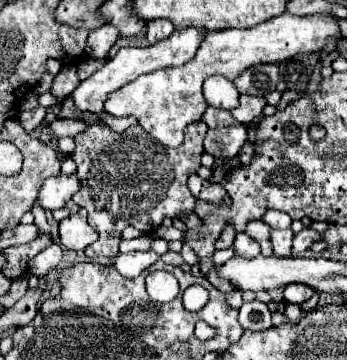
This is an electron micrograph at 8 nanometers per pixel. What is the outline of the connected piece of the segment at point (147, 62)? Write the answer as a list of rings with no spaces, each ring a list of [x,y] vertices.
[[[184,29],[184,31],[174,31],[172,37],[168,37],[168,41],[160,41],[156,45],[148,45],[148,47],[124,47],[124,49],[120,49],[112,59],[108,59],[104,63],[104,67],[100,71],[96,71],[92,77],[82,81],[74,89],[74,93],[70,95],[72,101],[74,101],[74,107],[78,111],[82,111],[82,113],[86,113],[86,111],[90,111],[90,113],[104,112],[104,101],[108,99],[108,93],[114,93],[114,89],[124,87],[126,83],[134,81],[142,73],[152,73],[156,69],[184,65],[188,59],[192,59],[196,55],[202,39],[204,39],[202,31],[198,31],[198,29]]]

